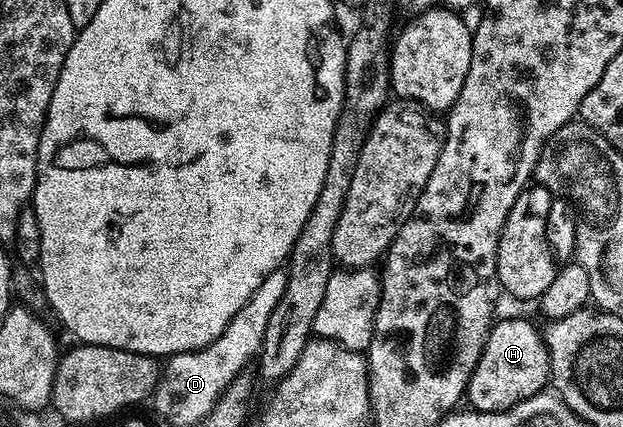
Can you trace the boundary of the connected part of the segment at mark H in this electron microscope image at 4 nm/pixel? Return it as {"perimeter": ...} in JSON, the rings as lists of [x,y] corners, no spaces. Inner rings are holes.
{"perimeter":[[[499,319],[490,326],[489,336],[485,338],[479,361],[469,378],[467,403],[469,399],[468,406],[475,411],[506,411],[533,395],[542,394],[550,382],[549,350],[545,347],[539,327],[537,331],[536,325],[528,323],[525,319]]]}

